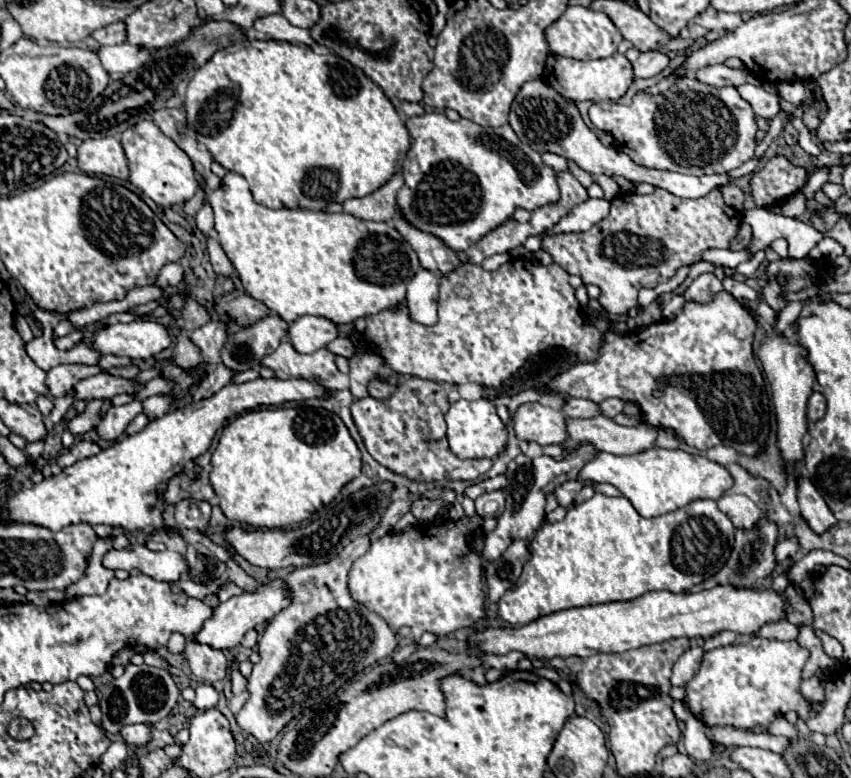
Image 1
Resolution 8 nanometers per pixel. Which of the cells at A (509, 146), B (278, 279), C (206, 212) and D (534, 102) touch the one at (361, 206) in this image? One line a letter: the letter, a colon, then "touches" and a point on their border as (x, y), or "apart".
A: touches (399, 189)
B: touches (366, 219)
C: apart
D: apart

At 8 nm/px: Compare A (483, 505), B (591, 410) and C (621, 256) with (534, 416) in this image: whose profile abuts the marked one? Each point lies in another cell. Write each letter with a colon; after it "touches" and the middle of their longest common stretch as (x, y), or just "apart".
A: apart
B: touches (565, 413)
C: apart

